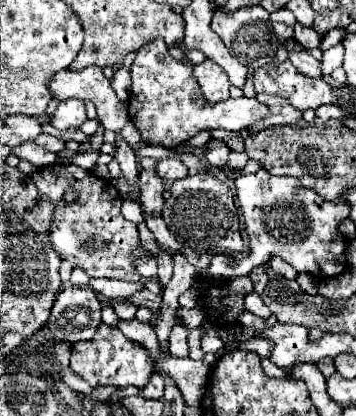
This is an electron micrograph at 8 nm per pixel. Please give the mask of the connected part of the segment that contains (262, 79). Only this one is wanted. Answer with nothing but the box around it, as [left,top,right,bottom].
[254,60,332,110]

